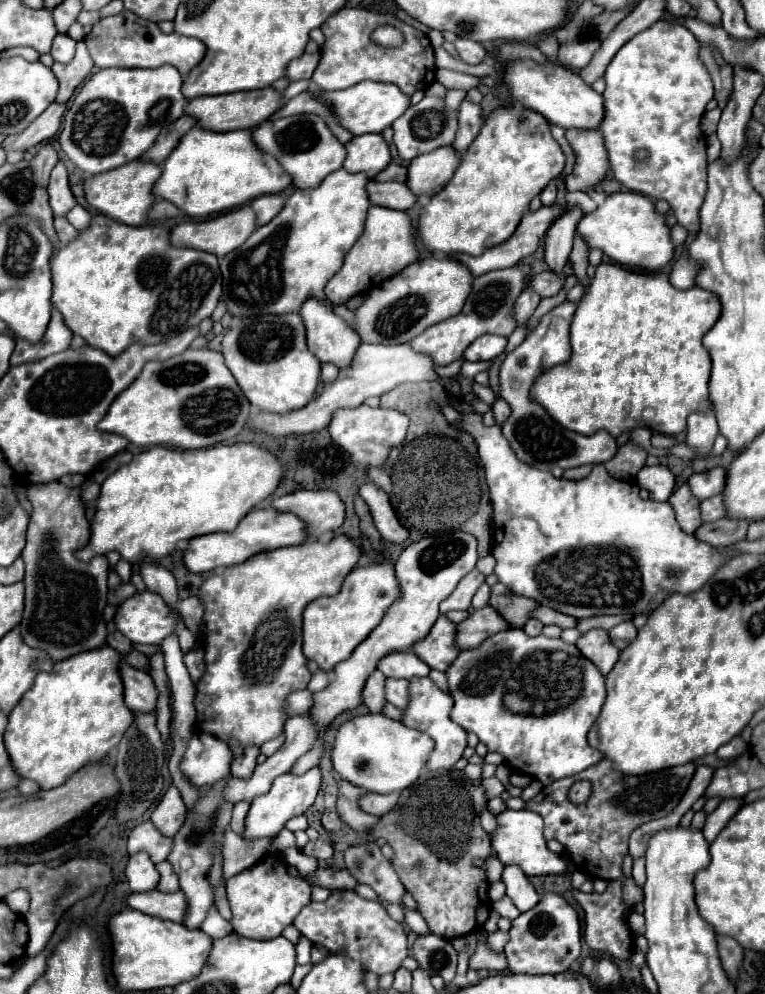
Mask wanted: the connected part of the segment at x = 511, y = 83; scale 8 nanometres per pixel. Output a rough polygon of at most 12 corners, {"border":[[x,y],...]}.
{"border":[[514,60],[502,76],[524,108],[598,128],[604,100],[558,64]]}

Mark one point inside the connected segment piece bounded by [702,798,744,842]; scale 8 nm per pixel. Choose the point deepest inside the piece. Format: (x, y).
(719, 818)

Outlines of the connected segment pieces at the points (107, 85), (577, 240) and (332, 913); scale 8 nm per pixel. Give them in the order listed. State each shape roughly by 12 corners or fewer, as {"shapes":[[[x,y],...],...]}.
{"shapes":[[[104,68],[60,146],[96,176],[138,160],[184,116],[182,76]],[[576,234],[570,252],[574,274],[585,291],[590,284],[588,244]],[[354,890],[304,906],[294,926],[378,976],[408,956],[402,924]]]}

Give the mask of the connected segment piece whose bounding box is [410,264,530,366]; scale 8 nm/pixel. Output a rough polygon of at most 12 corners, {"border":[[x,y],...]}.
{"border":[[528,266],[474,280],[454,318],[410,346],[446,366],[470,346],[470,332],[510,336],[512,304]]}

